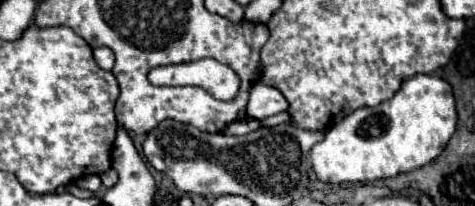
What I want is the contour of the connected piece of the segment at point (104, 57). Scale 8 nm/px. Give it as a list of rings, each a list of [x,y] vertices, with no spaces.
[[[98,46],[98,48],[94,48],[92,52],[94,52],[94,60],[98,62],[98,66],[100,66],[102,70],[112,70],[112,66],[114,66],[114,54],[112,54],[110,48]]]

